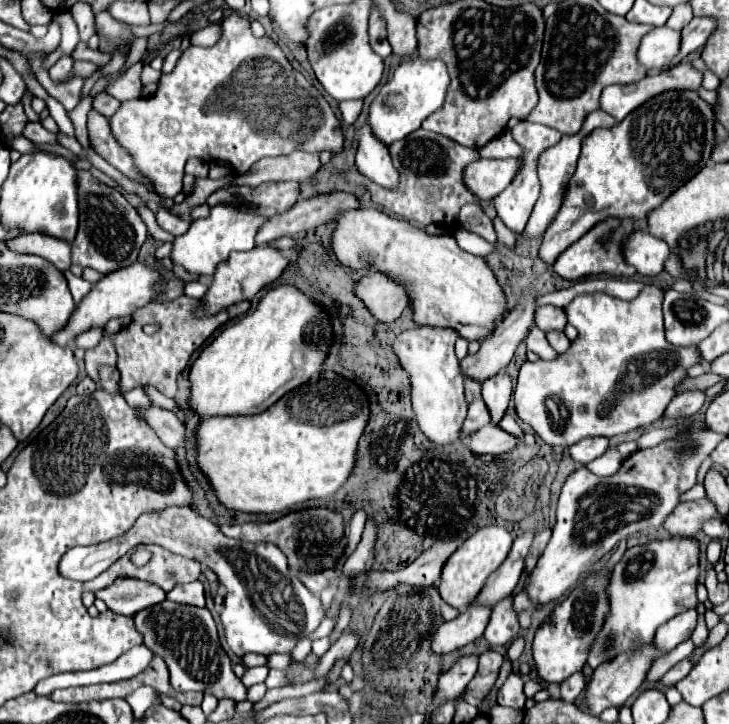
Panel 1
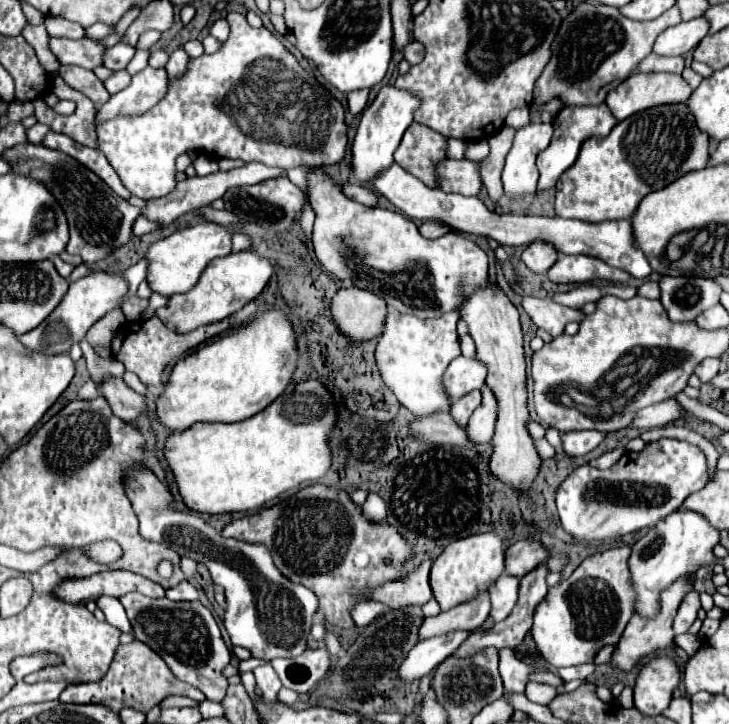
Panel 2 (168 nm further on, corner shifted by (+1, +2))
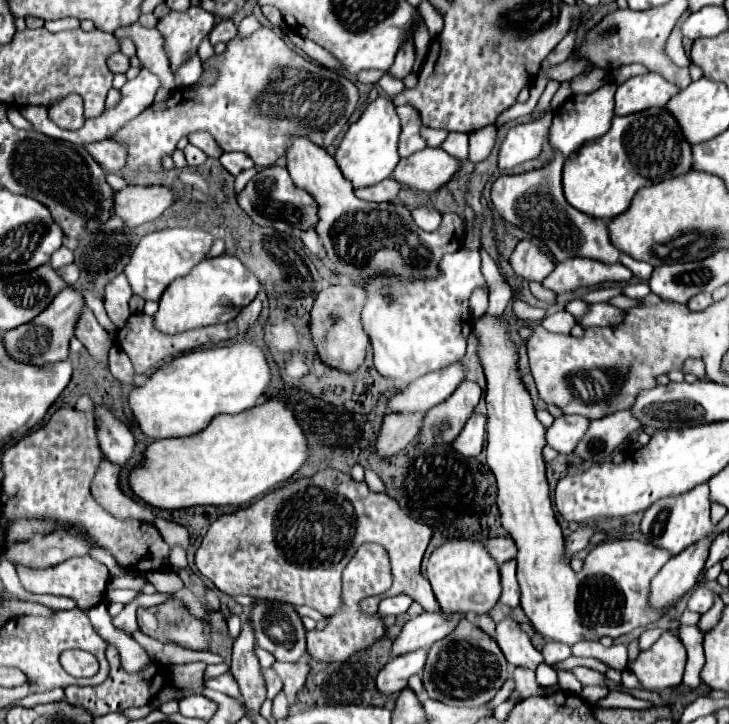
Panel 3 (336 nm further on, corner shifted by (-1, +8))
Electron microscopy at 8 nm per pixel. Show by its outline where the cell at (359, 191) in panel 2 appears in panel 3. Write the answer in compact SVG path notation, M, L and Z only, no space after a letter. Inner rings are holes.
M385 178L379 184L373 184L367 188L357 188L355 194L359 198L371 200L371 202L391 202L391 200L395 200L399 190L401 190L401 184L397 184L395 178Z

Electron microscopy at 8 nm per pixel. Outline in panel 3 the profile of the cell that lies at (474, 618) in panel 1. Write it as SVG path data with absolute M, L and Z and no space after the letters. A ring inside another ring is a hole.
M419 648L419 650L393 658L377 676L379 692L383 692L383 694L401 692L407 686L407 680L425 668L427 654L429 654L427 648Z

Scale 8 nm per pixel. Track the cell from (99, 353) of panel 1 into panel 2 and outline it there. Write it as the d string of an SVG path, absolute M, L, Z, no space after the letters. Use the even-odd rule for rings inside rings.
M115 308L111 312L107 312L99 322L95 322L95 326L87 332L87 342L91 346L109 346L117 328L125 324L125 316L121 312L121 308Z

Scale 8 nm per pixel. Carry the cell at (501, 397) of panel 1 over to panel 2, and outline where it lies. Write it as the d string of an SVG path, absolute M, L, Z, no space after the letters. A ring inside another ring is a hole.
M483 386L481 392L483 392L483 402L479 404L479 408L473 412L473 416L465 426L471 444L487 444L493 436L493 428L497 420L497 404L493 392L487 386Z

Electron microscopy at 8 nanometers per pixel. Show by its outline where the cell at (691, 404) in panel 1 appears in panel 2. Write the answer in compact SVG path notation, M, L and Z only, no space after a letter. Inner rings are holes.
M669 398L667 402L659 402L655 406L647 406L643 410L639 410L639 414L635 414L635 422L631 422L629 428L637 428L637 430L647 430L647 428L663 428L669 422L673 422L675 418L679 418L683 412L683 408Z

